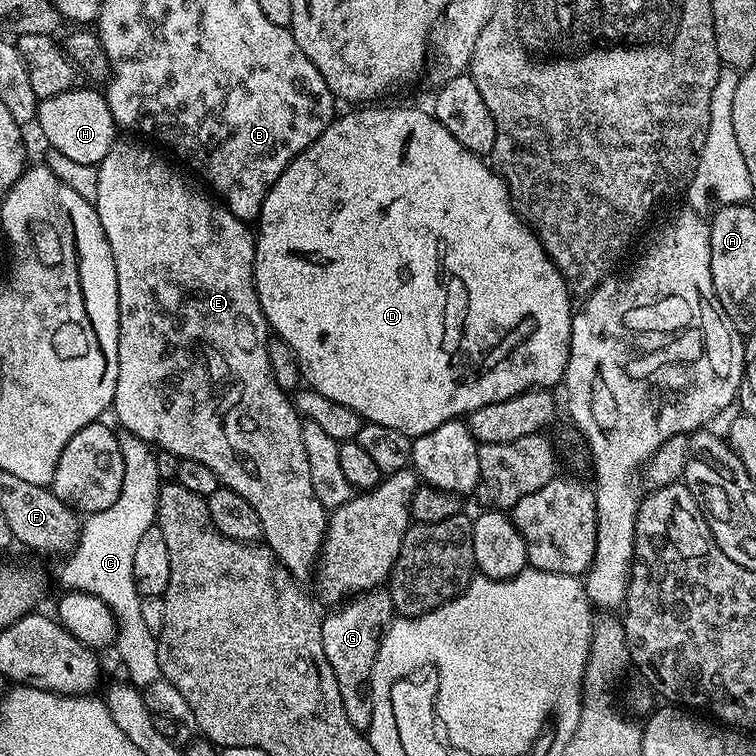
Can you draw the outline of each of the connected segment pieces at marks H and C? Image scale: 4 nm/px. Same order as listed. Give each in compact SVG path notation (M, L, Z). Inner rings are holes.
M77 86L39 101L36 124L53 151L87 165L99 165L118 138L118 129L110 113L107 97L92 86Z
M123 430L117 431L116 437L118 438L118 450L122 450L122 491L118 494L118 499L114 501L114 506L106 506L106 510L93 512L83 521L80 529L80 541L71 552L67 553L65 560L68 561L60 568L60 584L61 589L69 592L85 592L106 604L116 617L117 630L114 649L116 648L121 662L124 663L124 672L128 675L125 676L127 683L144 690L147 689L147 684L152 684L155 680L159 681L161 675L158 666L158 646L156 645L158 636L157 633L147 628L146 622L142 618L140 609L142 597L134 582L134 553L142 534L146 534L146 530L150 530L150 526L156 523L158 494L162 481L158 476L155 461L157 453L146 441L138 438L132 432Z

